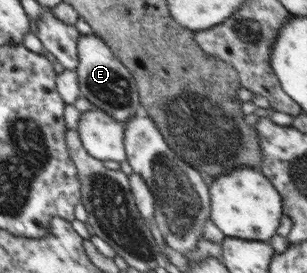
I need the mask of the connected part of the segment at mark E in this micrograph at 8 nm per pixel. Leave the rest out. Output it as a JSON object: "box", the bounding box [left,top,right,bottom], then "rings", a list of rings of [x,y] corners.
{"box":[75,33,142,125],"rings":[[[93,33],[81,35],[77,44],[79,64],[75,69],[78,74],[79,88],[91,105],[97,110],[106,112],[116,122],[126,125],[130,118],[138,115],[138,107],[142,107],[139,91],[133,73],[122,64],[113,52]]]}

